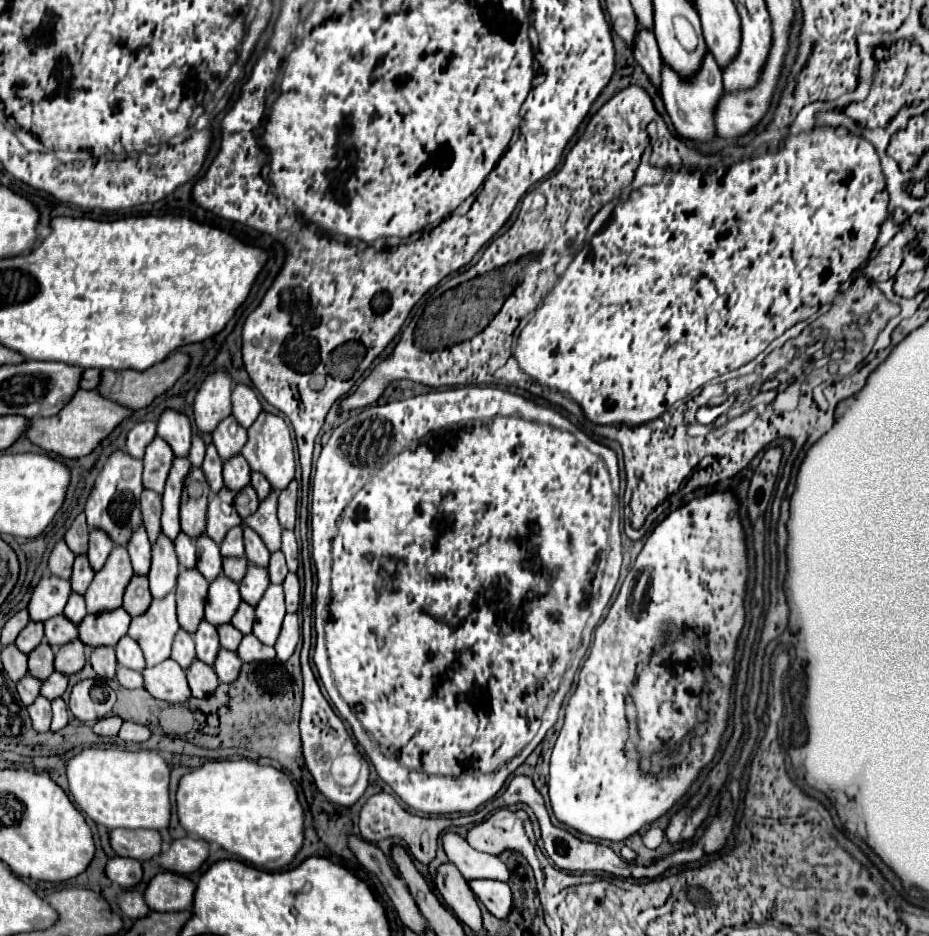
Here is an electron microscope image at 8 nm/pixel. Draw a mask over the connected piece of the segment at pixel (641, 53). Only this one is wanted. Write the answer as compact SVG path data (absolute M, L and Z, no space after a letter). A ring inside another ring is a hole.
M638 27L636 45L634 45L634 57L640 63L640 67L644 69L644 73L648 75L650 83L660 93L660 79L658 77L660 77L662 55L660 55L660 49L658 49L658 43L656 43L654 35L650 31L646 31L644 27Z

